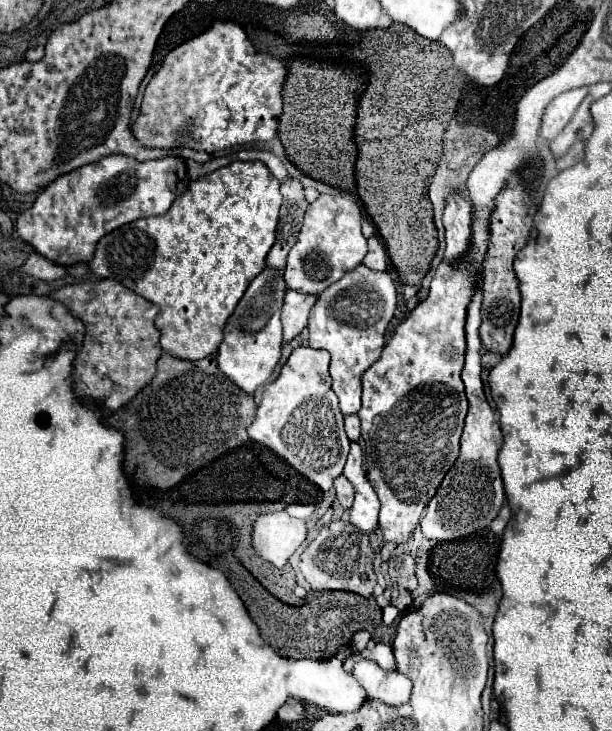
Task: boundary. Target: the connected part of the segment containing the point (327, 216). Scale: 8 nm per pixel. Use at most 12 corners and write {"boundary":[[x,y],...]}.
{"boundary":[[321,194],[285,266],[319,296],[367,254],[361,204]]}

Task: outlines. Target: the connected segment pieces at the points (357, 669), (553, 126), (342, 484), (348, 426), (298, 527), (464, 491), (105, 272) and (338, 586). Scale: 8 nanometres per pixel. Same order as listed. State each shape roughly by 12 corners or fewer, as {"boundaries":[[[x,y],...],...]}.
{"boundaries":[[[373,660],[355,662],[351,674],[373,698],[391,706],[409,702],[403,674]],[[589,88],[557,96],[545,110],[541,138],[553,140],[569,124]],[[341,474],[333,488],[343,508],[351,508],[353,484]],[[345,416],[345,432],[349,440],[359,440],[359,418]],[[287,512],[253,522],[253,550],[281,568],[305,540]],[[481,288],[469,304],[461,452],[429,500],[423,536],[487,528],[505,502],[503,434],[479,378]],[[237,160],[167,214],[105,234],[89,268],[159,306],[201,360],[265,268],[279,180]],[[337,520],[303,550],[311,590],[367,598],[377,584],[369,538]]]}

